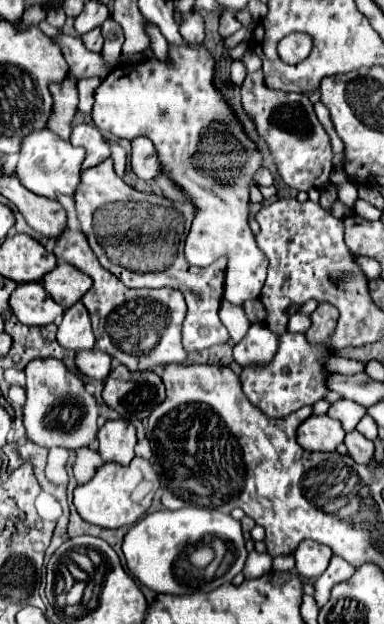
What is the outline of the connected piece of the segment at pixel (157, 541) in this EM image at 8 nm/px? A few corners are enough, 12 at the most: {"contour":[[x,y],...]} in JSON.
{"contour":[[196,507],[156,511],[126,533],[128,571],[178,593],[174,561],[206,535],[248,552],[240,521]]}

